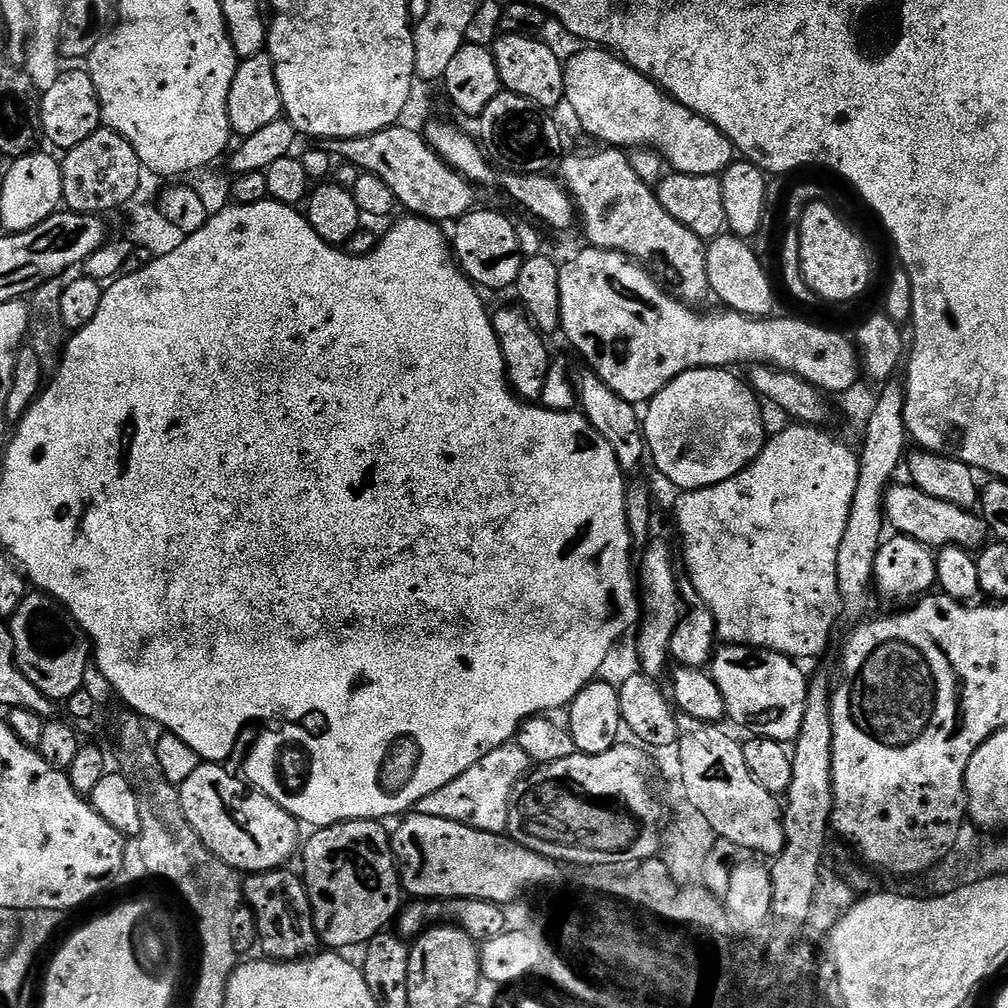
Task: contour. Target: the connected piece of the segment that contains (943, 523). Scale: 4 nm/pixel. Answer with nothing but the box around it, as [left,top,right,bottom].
[884,483,989,550]

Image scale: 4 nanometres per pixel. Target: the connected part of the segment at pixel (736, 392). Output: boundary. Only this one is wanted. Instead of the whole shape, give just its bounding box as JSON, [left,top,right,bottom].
[642,368,766,490]

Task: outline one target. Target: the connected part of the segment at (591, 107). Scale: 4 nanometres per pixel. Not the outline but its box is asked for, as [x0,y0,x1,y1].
[564,46,737,176]

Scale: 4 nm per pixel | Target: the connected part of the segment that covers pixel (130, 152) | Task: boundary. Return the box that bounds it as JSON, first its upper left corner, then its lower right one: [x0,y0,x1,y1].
[60,126,142,216]

